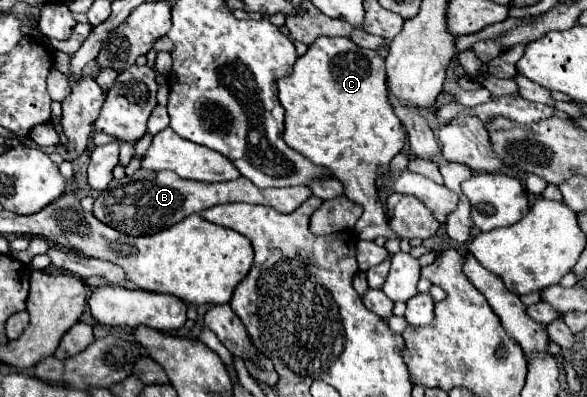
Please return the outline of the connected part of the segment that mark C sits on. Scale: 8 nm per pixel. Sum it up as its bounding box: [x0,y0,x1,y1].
[279,37,405,239]

